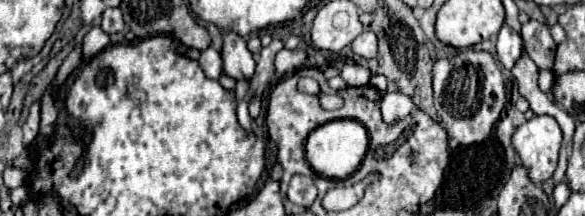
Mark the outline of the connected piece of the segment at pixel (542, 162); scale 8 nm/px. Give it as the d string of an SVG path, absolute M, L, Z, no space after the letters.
M534 116L530 120L526 120L524 124L520 124L516 128L516 132L512 134L512 144L522 160L524 166L528 166L528 176L534 184L542 184L546 180L552 178L556 164L558 164L558 152L560 152L560 144L562 144L562 130L558 126L558 122L552 116Z

